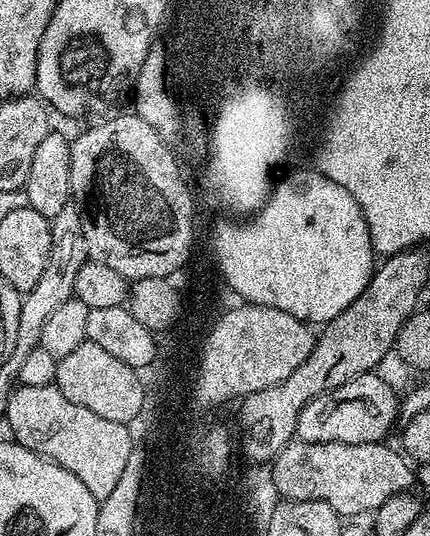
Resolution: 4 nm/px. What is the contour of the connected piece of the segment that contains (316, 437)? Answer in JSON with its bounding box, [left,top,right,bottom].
[295,373,398,443]

